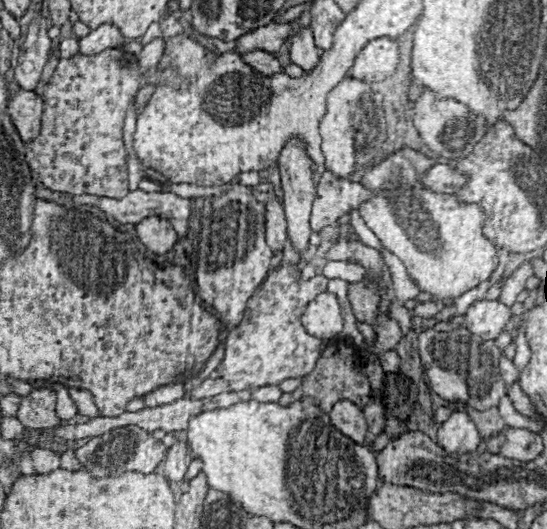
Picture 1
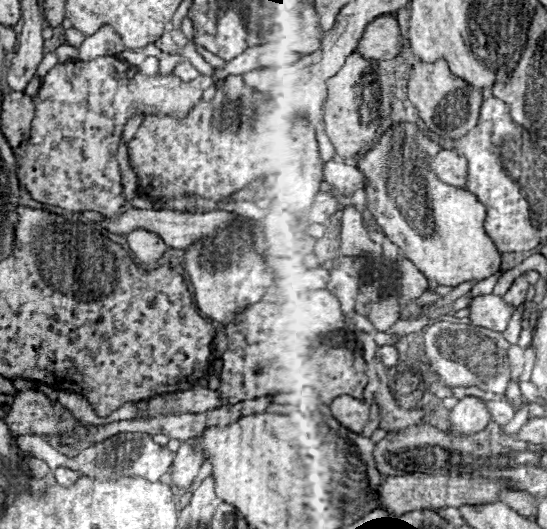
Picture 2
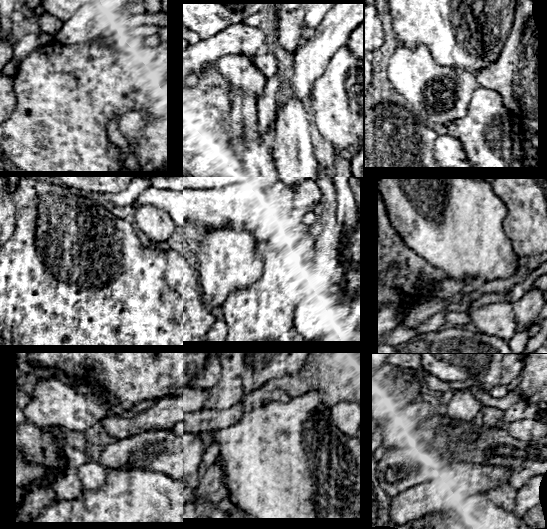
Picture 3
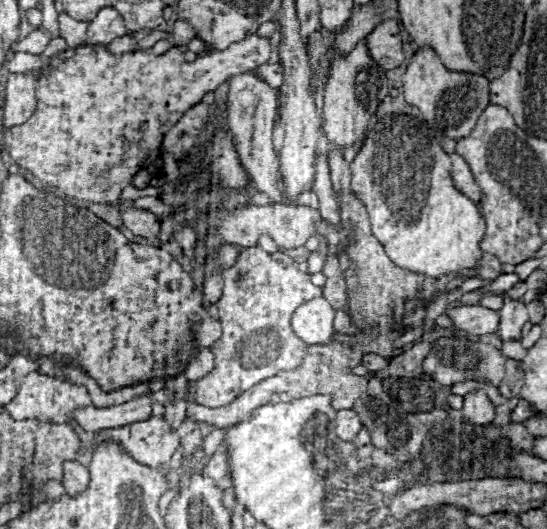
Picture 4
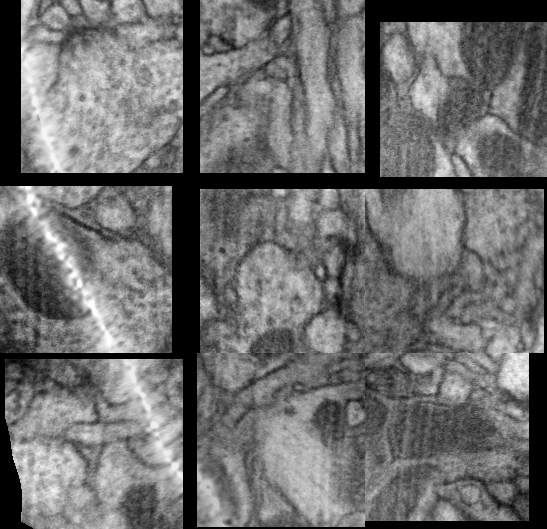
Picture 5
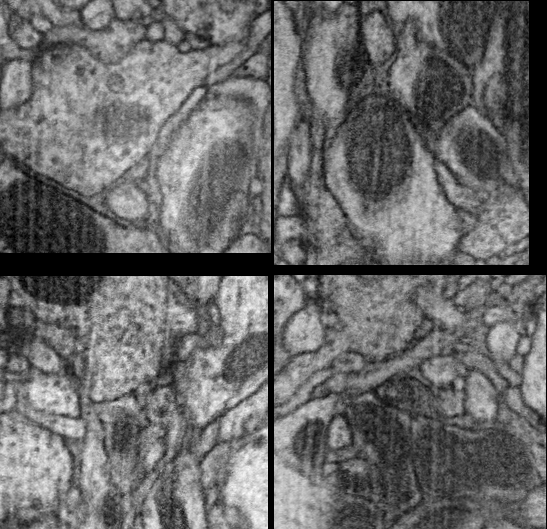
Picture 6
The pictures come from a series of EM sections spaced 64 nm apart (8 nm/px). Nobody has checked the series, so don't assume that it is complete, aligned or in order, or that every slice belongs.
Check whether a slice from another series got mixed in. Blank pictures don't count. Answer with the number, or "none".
none

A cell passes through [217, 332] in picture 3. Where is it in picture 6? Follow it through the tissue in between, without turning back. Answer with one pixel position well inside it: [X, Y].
[185, 346]

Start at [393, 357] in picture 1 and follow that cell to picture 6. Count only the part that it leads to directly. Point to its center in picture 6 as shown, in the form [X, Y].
[349, 362]

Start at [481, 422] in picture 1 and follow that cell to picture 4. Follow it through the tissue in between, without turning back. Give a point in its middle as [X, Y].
[517, 433]

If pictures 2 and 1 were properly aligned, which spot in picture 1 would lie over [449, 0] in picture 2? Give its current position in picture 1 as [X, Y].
[454, 23]

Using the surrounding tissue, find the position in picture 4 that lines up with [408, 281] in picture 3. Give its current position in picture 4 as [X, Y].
[397, 291]

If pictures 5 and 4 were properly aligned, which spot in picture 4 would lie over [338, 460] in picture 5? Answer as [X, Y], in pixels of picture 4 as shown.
[328, 481]

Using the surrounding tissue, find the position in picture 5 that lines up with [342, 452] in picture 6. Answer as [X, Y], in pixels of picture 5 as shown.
[357, 428]

